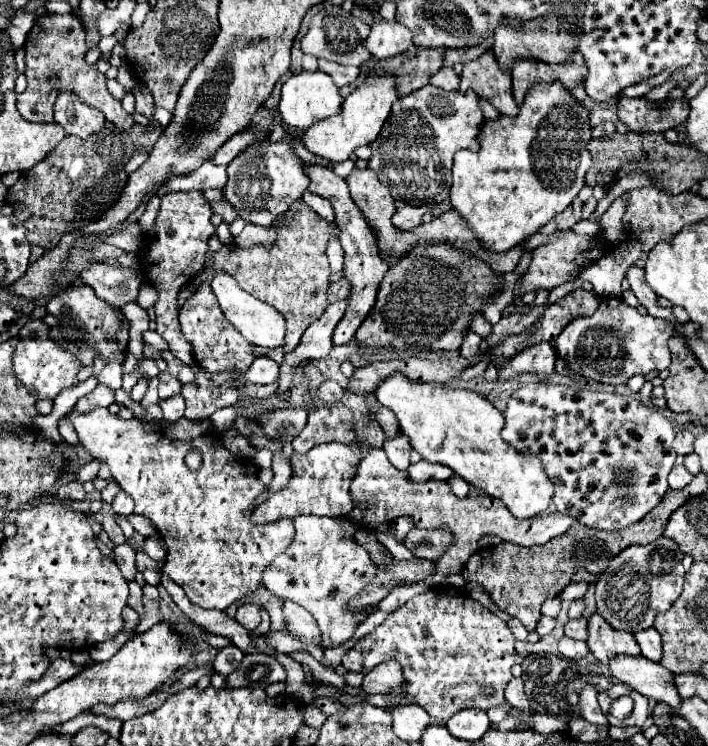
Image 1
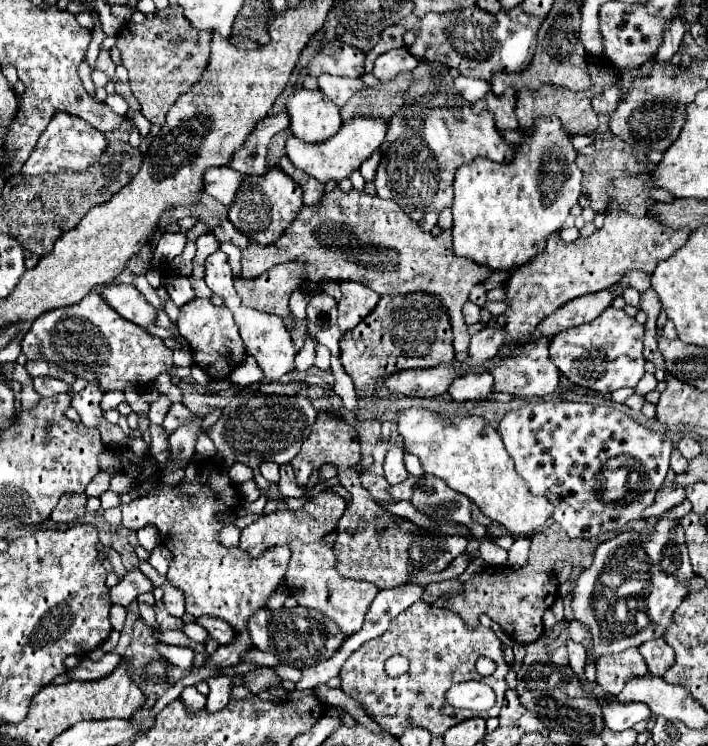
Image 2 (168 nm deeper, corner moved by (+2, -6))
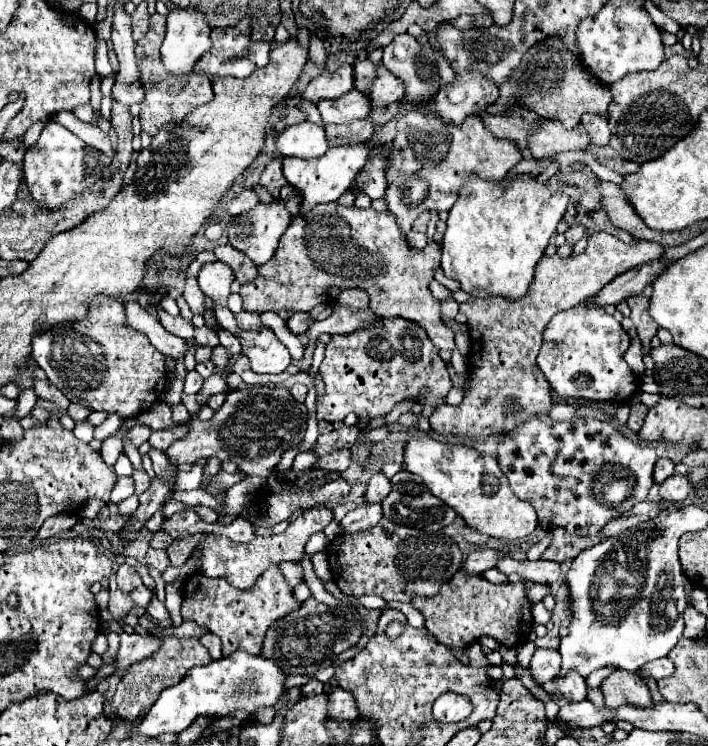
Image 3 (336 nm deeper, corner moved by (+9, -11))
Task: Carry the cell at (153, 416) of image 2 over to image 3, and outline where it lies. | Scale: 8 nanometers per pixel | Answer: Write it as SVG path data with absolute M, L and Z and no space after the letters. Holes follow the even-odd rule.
M136 425L136 427L132 427L132 429L130 429L130 433L128 433L128 435L130 435L132 443L134 443L136 447L140 447L140 443L148 441L150 433L152 433L152 429L150 429L150 427L146 427L146 425Z

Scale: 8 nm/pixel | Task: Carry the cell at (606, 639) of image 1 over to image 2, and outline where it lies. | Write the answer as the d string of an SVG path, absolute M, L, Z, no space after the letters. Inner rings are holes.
M625 650L625 654L605 656L597 662L597 682L607 694L621 692L625 682L635 676L647 676L647 664L639 650Z

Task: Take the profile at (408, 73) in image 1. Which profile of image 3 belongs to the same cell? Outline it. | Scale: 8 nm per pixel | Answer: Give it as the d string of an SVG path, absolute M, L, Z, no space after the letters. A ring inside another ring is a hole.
M360 119L346 125L326 125L326 137L332 145L350 145L368 141L374 133L374 125L370 119Z

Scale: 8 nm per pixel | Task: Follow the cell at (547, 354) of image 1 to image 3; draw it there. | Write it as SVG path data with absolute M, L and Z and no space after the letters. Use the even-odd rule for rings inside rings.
M602 231L590 237L586 251L580 255L570 255L566 259L544 255L538 261L534 279L522 299L486 297L462 303L460 313L468 317L470 325L472 349L468 353L468 373L474 383L460 405L436 407L430 415L430 427L436 433L456 433L460 437L468 435L484 441L492 433L512 431L532 415L546 417L552 407L552 397L546 377L538 371L536 357L548 321L556 313L586 301L618 275L660 259L662 255L664 247L660 243L632 239L632 243L626 245L618 237Z

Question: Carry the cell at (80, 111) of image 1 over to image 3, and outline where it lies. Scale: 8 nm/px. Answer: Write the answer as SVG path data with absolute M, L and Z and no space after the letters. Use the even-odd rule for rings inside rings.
M48 121L40 133L40 139L26 151L24 155L24 181L34 197L34 201L42 207L60 207L68 199L72 199L82 189L94 185L98 179L108 175L110 157L102 151L86 145L72 131L62 127L56 121Z

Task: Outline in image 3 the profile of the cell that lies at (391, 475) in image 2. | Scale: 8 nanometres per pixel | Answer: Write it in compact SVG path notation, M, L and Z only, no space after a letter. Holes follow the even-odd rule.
M374 473L370 483L368 483L368 489L366 489L366 501L368 503L380 503L388 493L392 491L392 481L382 473Z

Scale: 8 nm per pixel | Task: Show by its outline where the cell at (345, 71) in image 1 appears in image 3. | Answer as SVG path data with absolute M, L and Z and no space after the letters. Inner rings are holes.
M348 91L338 99L322 99L318 103L324 123L350 123L354 119L364 119L370 113L370 101L360 91Z

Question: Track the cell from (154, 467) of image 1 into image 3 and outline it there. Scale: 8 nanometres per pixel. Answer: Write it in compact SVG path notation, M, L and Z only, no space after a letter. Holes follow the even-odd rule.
M268 567L254 583L254 587L242 591L232 587L222 577L206 577L202 571L188 577L184 583L182 595L182 619L204 625L210 633L216 633L222 639L222 655L232 655L234 651L246 651L258 655L262 639L272 621L282 619L286 613L296 611L300 603L294 599L292 589L280 573L280 567Z

